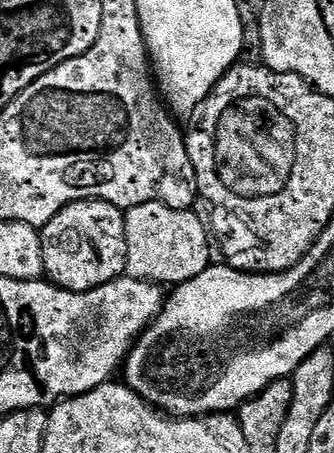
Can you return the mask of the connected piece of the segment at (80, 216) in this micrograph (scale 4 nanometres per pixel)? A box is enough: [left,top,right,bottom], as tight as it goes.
[40,201,125,293]

